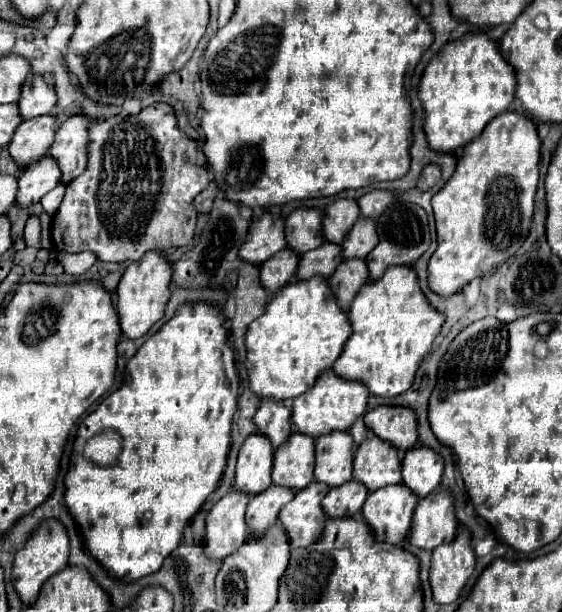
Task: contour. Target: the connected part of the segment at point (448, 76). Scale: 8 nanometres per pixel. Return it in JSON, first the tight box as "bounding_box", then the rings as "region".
{"bounding_box":[419,33,517,151],"region":[[[465,33],[447,43],[425,67],[419,85],[419,99],[425,107],[425,131],[435,151],[457,151],[481,135],[483,127],[507,111],[515,99],[517,73],[499,51],[499,43],[487,33]]]}

